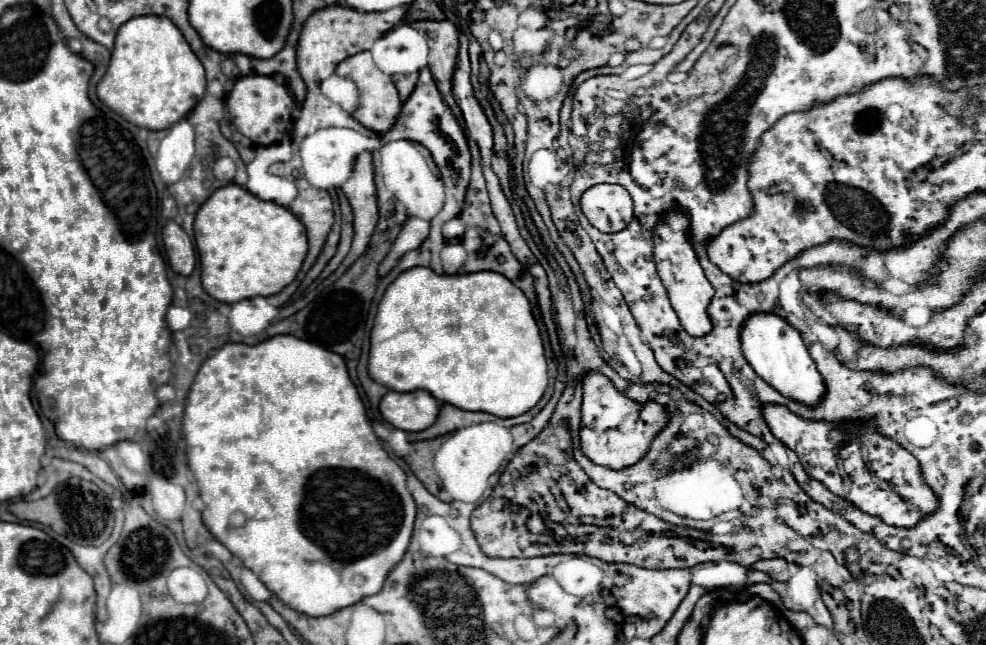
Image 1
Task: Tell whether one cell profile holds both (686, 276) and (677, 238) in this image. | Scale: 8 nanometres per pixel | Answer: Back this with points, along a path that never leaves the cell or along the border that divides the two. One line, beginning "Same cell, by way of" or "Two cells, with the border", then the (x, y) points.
Same cell, by way of (681, 247)

